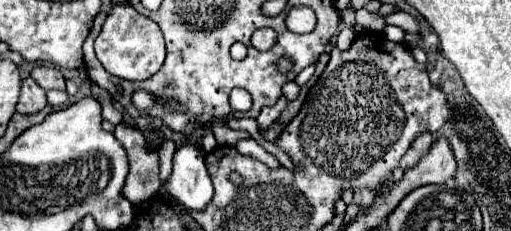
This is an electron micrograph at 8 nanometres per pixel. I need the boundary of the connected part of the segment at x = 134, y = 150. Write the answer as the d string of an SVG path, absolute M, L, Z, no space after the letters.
M118 124L114 128L114 136L124 146L128 154L128 162L130 162L130 174L122 188L122 196L130 200L132 204L142 204L154 198L160 188L158 154L150 152L146 148L144 136L130 126Z

